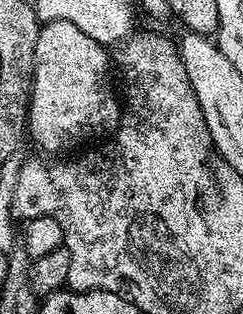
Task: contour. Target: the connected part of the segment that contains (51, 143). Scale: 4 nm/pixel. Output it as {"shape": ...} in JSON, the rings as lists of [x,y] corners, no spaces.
{"shape":[[[50,22],[43,25],[38,34],[38,42],[34,46],[34,58],[36,65],[34,66],[34,74],[32,75],[32,98],[28,101],[28,127],[26,129],[27,135],[30,140],[33,140],[38,147],[41,148],[41,153],[44,154],[64,154],[67,148],[72,148],[75,144],[80,144],[83,140],[88,140],[91,136],[96,136],[99,132],[115,129],[116,125],[120,122],[120,114],[122,111],[121,101],[118,99],[118,92],[112,89],[112,76],[110,71],[110,56],[106,53],[105,45],[97,42],[94,38],[90,38],[90,34],[82,34],[82,30],[78,30],[78,26],[74,26],[74,22]]]}

